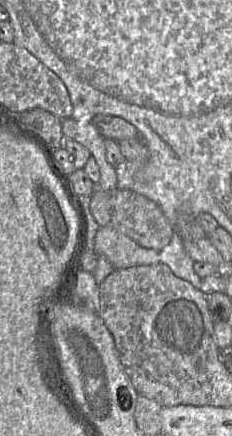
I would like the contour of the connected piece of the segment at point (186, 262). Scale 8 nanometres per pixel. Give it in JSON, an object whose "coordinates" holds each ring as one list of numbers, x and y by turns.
{"coordinates":[[174,234,170,243,159,251,160,262,167,265,173,274,201,289,201,278,193,268,194,260,184,249,181,238]]}

